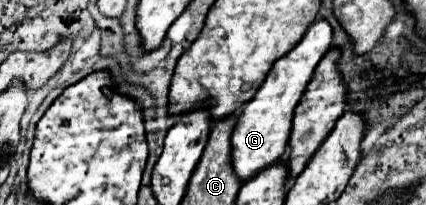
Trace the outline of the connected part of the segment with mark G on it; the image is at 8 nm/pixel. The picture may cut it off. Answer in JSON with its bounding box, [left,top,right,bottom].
[232,20,332,182]

